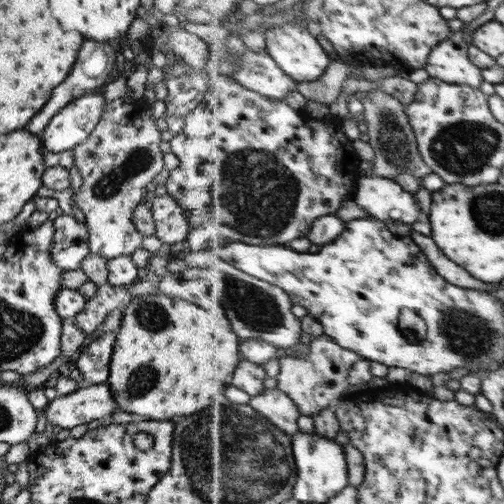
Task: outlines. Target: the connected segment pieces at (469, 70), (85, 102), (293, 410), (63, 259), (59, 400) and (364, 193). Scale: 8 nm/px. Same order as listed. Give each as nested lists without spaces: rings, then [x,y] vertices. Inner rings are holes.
[[[463,29],[455,32],[450,40],[435,48],[425,70],[430,77],[447,81],[449,84],[482,88],[484,72],[472,62],[468,46]]]
[[[98,88],[61,108],[40,134],[43,152],[56,154],[82,144],[101,119],[106,103],[102,88]]]
[[[280,387],[265,390],[251,398],[250,405],[290,436],[301,432],[299,420],[303,413],[300,412],[299,404],[296,404],[296,401]]]
[[[59,213],[53,225],[55,233],[50,254],[56,268],[60,268],[62,274],[80,269],[84,257],[90,253],[87,226],[65,213]]]
[[[106,382],[80,387],[70,394],[57,396],[42,411],[46,414],[47,424],[71,429],[94,420],[106,422],[117,410],[112,391]]]
[[[373,175],[362,176],[353,199],[370,212],[372,218],[384,222],[420,222],[423,210],[418,197],[396,179]]]

